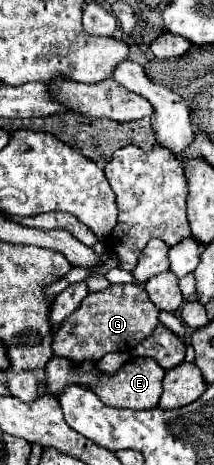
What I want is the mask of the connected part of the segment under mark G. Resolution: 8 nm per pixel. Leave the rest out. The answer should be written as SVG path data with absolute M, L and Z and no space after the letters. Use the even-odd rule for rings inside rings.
M110 285L102 293L88 293L88 297L80 303L80 307L70 313L62 327L54 333L54 355L70 359L70 363L78 365L82 361L96 361L112 351L130 351L138 343L142 343L150 333L160 325L158 309L148 299L144 285Z

